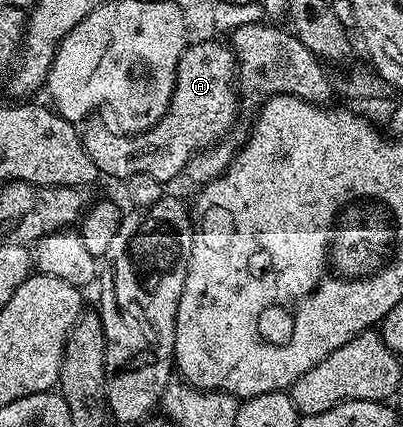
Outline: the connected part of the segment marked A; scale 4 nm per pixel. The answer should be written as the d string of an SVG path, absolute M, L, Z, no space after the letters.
M207 38L211 39L192 42L179 58L171 107L157 125L148 131L134 133L110 131L91 122L82 128L83 148L89 157L93 157L93 165L97 165L100 176L126 181L135 174L148 174L159 183L170 184L170 179L178 175L180 178L186 172L187 163L195 152L212 147L230 132L227 130L234 125L241 102L237 94L235 54L226 42L218 43L215 40L218 38Z

